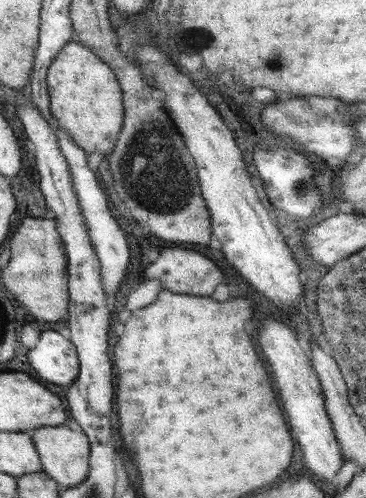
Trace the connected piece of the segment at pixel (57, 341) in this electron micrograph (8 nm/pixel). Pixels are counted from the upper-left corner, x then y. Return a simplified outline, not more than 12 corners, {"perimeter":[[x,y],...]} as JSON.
{"perimeter":[[39,330],[26,353],[40,381],[69,386],[78,374],[72,343]]}

